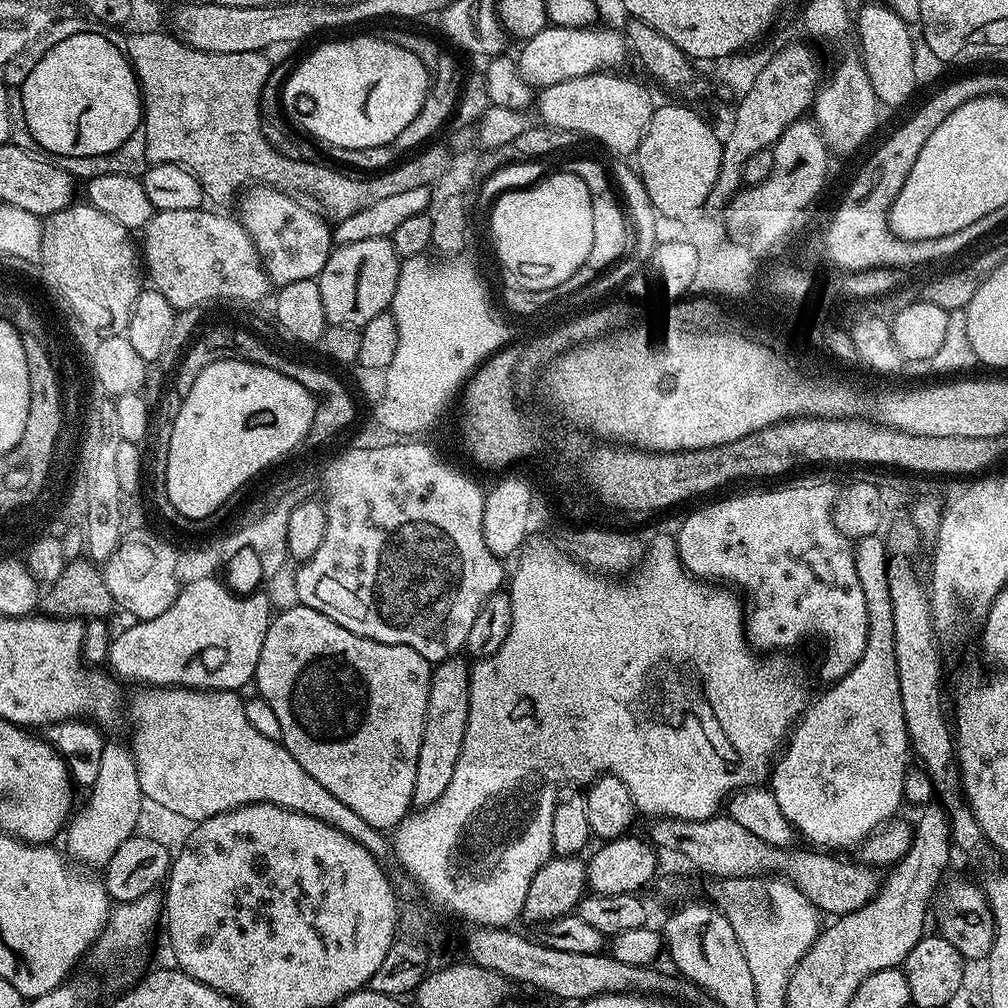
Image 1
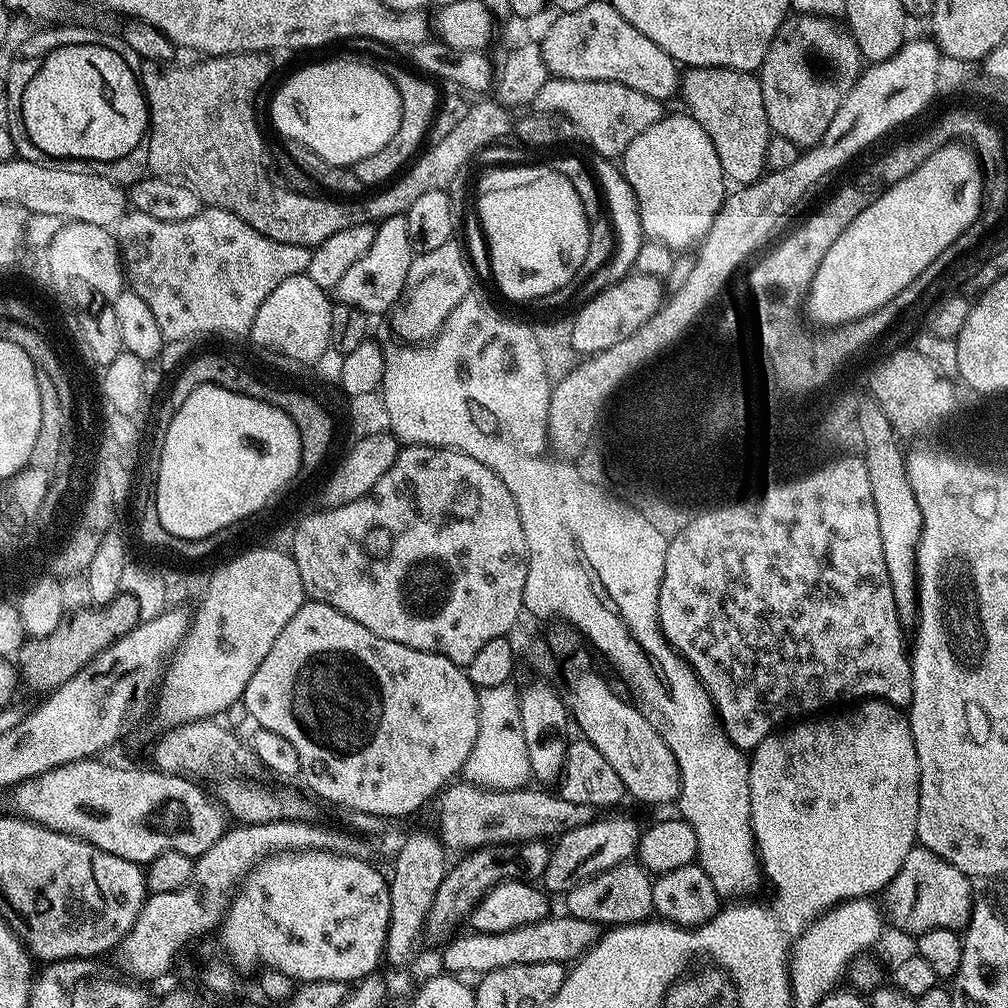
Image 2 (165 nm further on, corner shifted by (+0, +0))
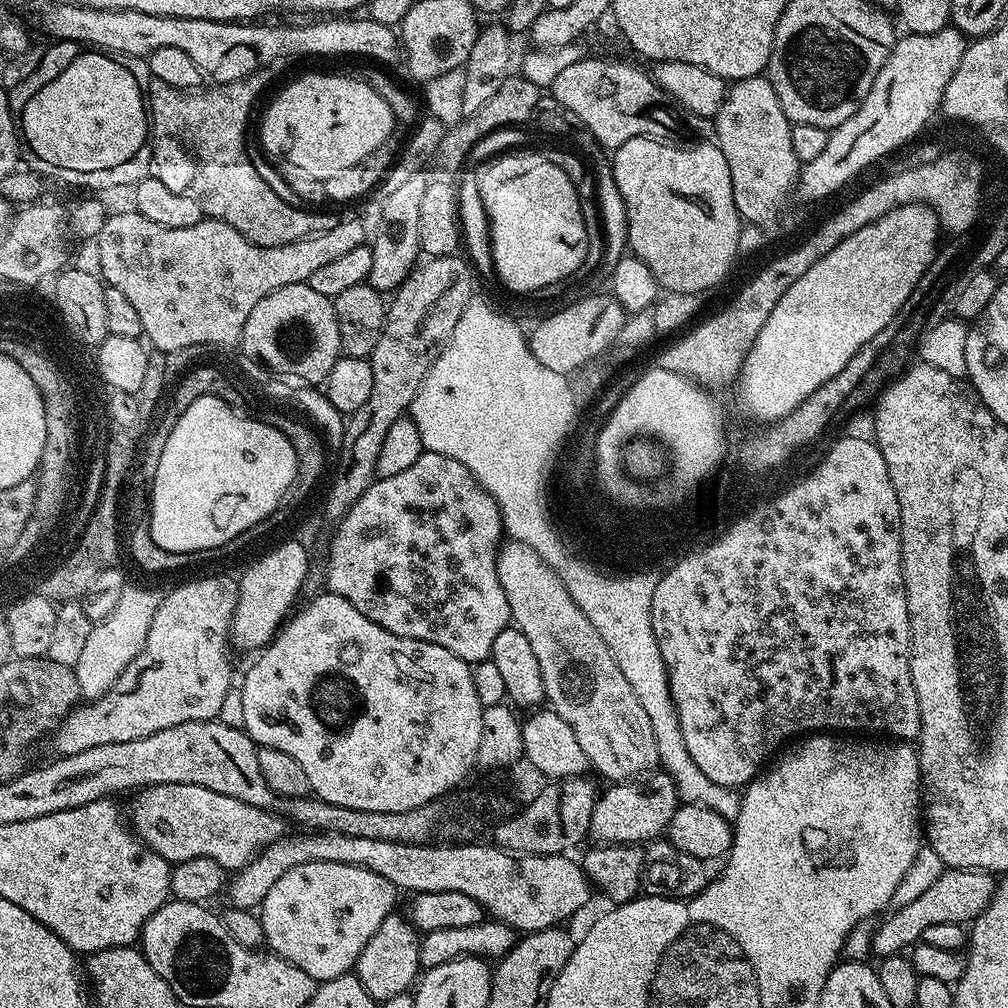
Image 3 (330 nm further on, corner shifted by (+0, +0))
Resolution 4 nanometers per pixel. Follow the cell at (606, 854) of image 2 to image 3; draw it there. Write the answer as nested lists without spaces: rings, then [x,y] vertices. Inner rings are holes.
[[[660,770],[651,777],[649,784],[642,782],[613,783],[599,793],[593,806],[590,836],[601,845],[635,844],[651,842],[667,829],[678,807],[676,783],[667,772]]]

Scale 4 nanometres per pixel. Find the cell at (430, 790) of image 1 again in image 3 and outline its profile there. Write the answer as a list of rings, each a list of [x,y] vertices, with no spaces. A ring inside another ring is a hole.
[[[393,914],[378,926],[378,934],[366,942],[366,950],[356,963],[354,974],[366,986],[372,999],[383,1002],[395,996],[405,995],[417,983],[421,975],[420,967],[420,937],[412,921],[404,914]]]

